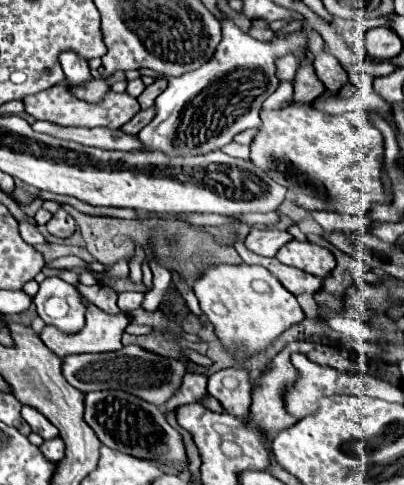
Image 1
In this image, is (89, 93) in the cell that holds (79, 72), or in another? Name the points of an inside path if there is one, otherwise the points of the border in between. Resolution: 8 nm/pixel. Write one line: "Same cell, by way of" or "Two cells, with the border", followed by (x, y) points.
Two cells, with the border (71, 89), (82, 87), (83, 85), (88, 84), (88, 82), (93, 81), (93, 79)

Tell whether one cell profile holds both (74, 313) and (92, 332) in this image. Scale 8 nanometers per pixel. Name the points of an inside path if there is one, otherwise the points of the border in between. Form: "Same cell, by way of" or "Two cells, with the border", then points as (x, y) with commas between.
Two cells, with the border (46, 325), (56, 327), (60, 332), (65, 332), (66, 334), (80, 332), (86, 323), (87, 306), (85, 301)

